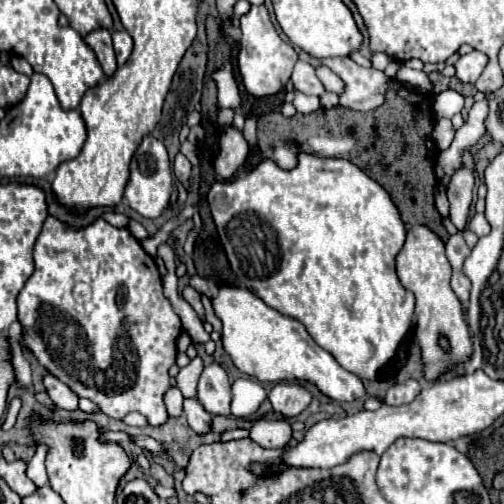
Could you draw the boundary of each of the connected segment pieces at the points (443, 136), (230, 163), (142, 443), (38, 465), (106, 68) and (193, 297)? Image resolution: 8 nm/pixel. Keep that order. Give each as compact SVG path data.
M441 119L441 125L437 123L437 127L433 127L433 141L437 143L439 149L447 149L453 137L455 137L455 131L451 125L451 119Z
M225 131L221 141L219 141L219 155L215 159L215 173L219 177L219 181L227 181L233 177L233 173L245 163L249 155L249 145L243 137L241 131Z
M132 436L132 441L142 449L146 449L151 453L161 452L165 448L165 443L161 443L148 436Z
M39 445L39 453L35 453L35 457L29 461L29 467L27 467L27 477L35 483L35 485L45 485L49 483L47 481L47 473L45 473L45 457L49 453L49 447L47 445Z
M97 29L85 37L87 47L95 53L95 59L99 61L103 73L111 77L117 71L117 61L111 45L111 33L107 29Z
M185 287L183 291L183 299L195 309L195 313L199 315L201 321L205 321L205 311L203 311L203 303L201 303L201 295L193 289L193 287Z

